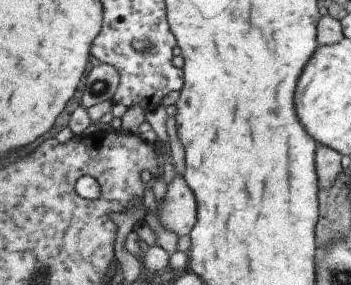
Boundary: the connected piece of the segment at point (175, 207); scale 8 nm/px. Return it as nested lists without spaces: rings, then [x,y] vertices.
[[[174,174],[172,180],[166,183],[163,200],[155,200],[155,204],[163,230],[170,230],[179,237],[189,234],[196,221],[196,202],[183,175]]]

